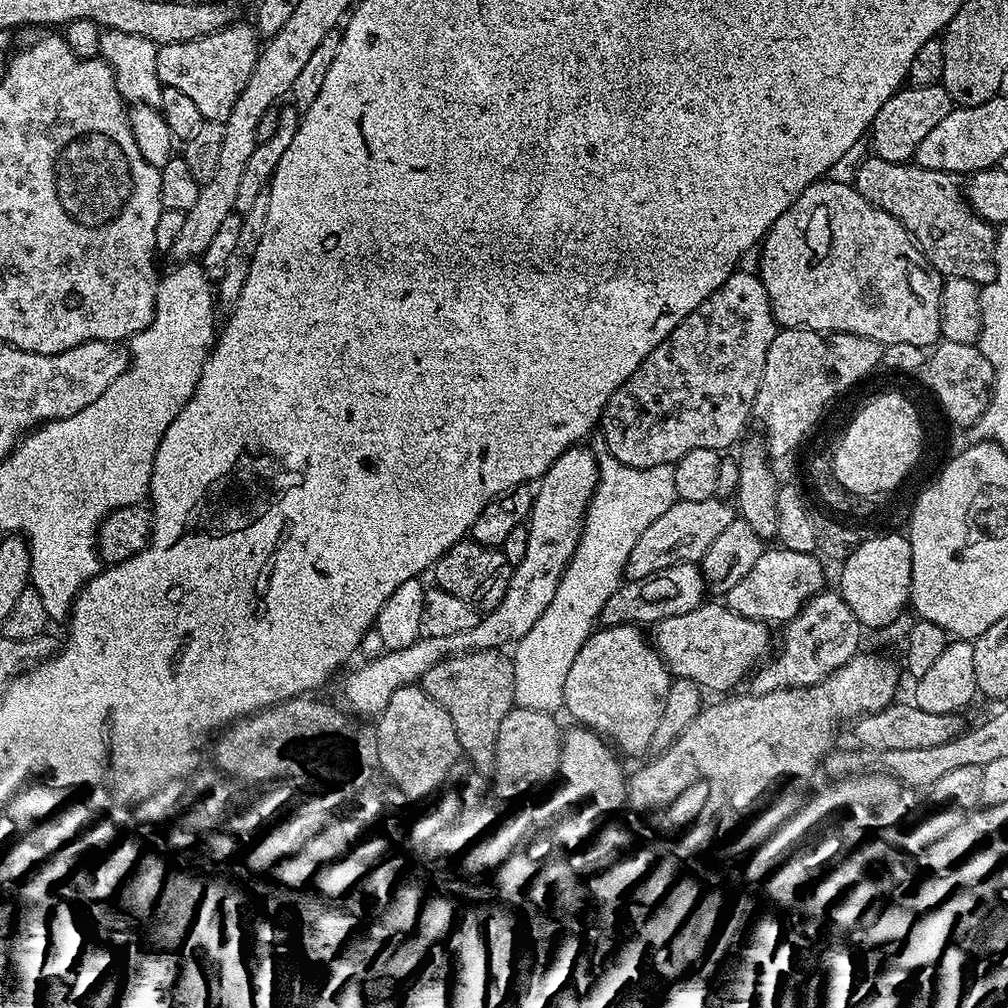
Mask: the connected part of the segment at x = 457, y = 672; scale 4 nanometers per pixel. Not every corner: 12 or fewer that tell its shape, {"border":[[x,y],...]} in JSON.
{"border":[[449,656],[420,686],[450,714],[463,759],[491,777],[515,705],[511,657]]}

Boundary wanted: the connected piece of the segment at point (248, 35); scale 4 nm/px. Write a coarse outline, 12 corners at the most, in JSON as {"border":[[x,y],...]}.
{"border":[[251,23],[156,49],[165,88],[225,121],[262,47]]}

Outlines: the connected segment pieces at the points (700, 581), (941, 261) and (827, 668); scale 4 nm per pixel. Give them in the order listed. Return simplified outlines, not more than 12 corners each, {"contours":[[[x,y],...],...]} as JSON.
{"contours":[[[699,563],[621,583],[599,623],[655,626],[706,603]],[[874,154],[854,187],[944,278],[994,282],[997,229],[950,172]],[[836,590],[783,628],[751,691],[811,688],[862,648]]]}

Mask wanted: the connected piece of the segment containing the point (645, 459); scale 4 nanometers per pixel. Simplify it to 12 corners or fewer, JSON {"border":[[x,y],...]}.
{"border":[[732,272],[614,390],[628,466],[728,447],[778,325]]}

